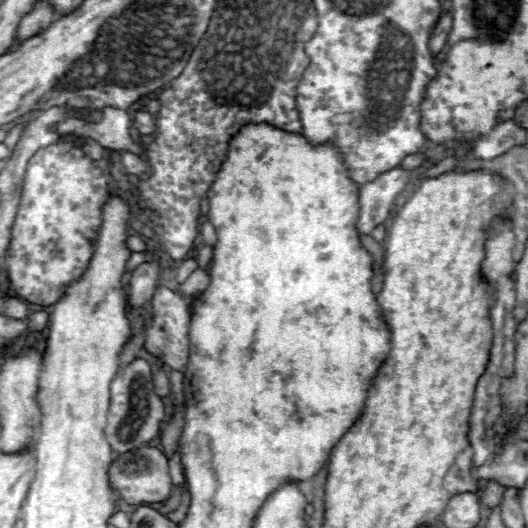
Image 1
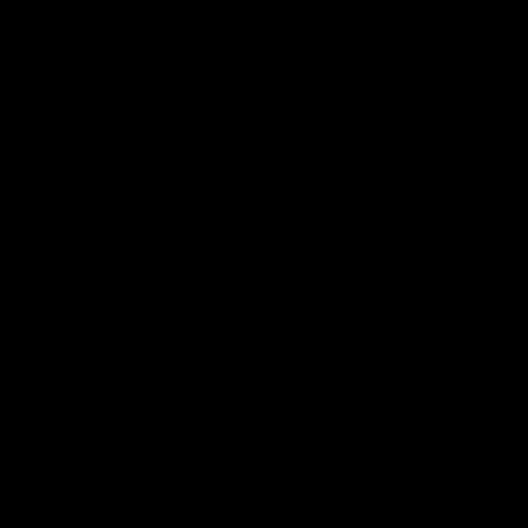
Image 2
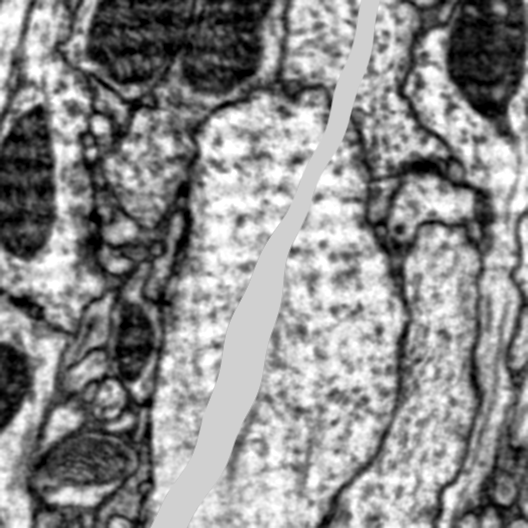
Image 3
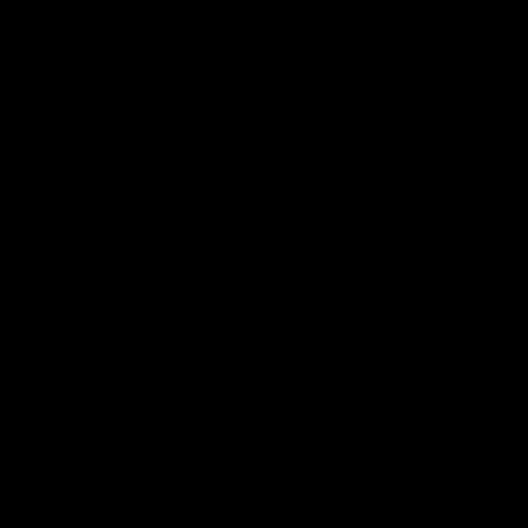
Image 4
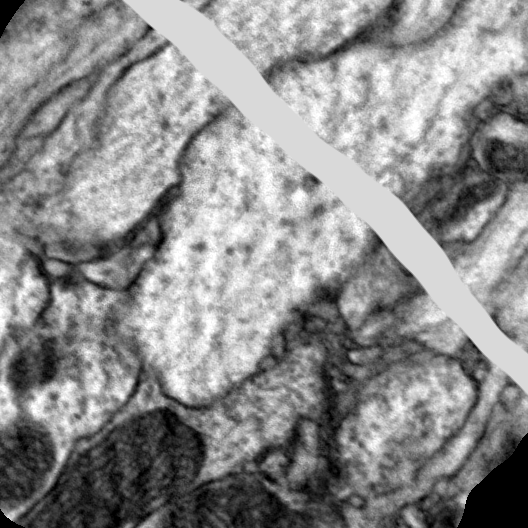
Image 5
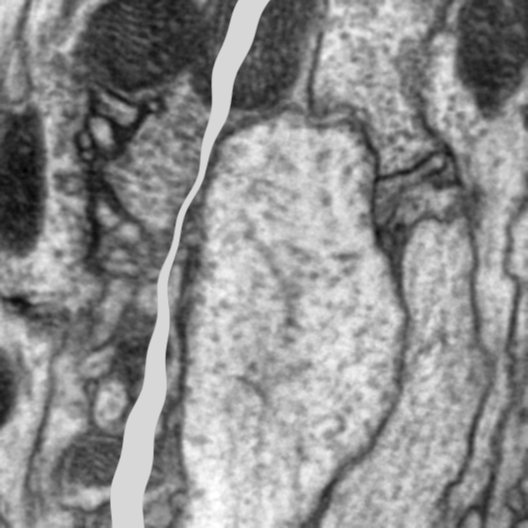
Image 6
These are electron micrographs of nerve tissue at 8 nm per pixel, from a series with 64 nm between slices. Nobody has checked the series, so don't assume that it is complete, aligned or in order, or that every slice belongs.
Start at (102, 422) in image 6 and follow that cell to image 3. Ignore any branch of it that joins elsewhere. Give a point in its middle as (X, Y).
(110, 401)

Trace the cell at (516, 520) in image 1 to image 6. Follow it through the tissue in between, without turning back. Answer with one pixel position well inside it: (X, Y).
(516, 500)

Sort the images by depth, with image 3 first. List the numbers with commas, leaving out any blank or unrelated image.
3, 6, 5, 1

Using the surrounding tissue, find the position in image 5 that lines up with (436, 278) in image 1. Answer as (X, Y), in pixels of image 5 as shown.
(120, 166)

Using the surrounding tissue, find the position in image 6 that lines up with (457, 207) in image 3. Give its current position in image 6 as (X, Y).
(450, 203)

